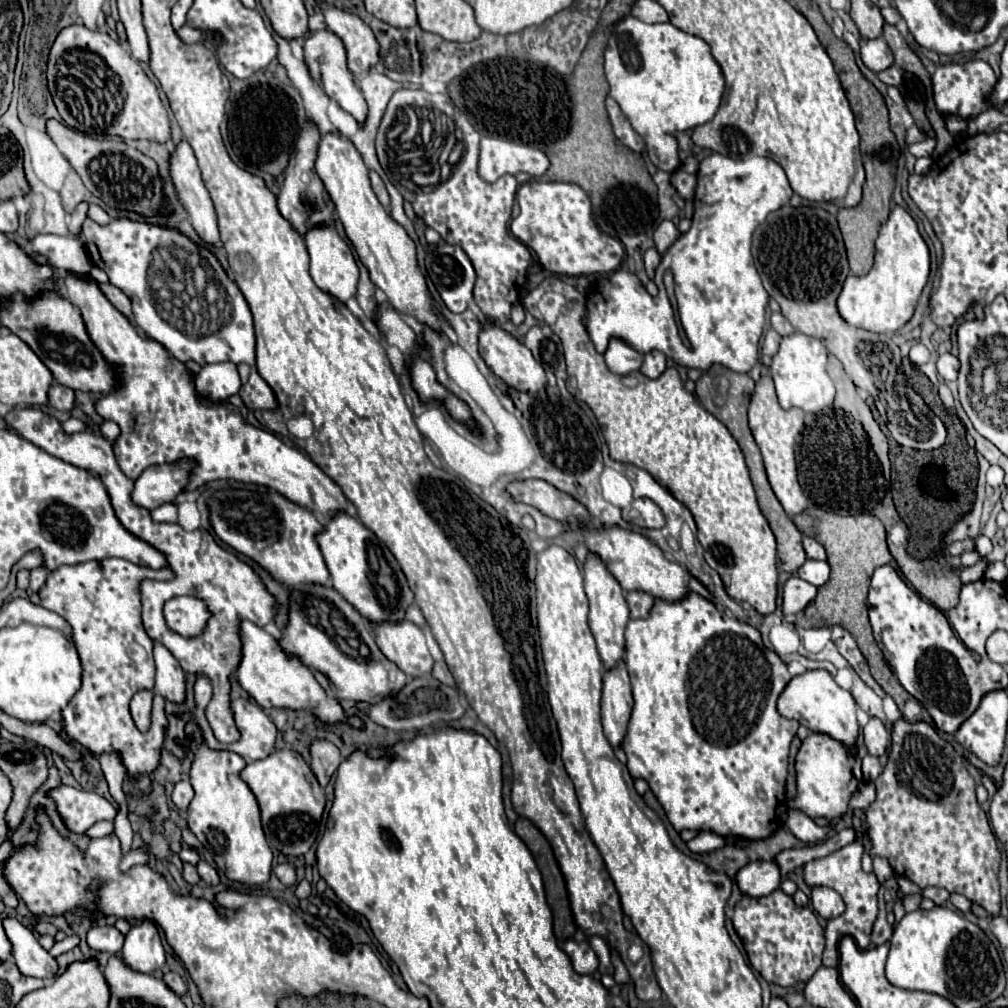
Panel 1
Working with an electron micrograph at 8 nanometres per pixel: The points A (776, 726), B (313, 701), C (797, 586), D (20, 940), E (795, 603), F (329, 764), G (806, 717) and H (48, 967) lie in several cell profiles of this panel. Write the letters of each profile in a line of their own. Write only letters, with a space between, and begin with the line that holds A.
A
B
C E
D H
F
G

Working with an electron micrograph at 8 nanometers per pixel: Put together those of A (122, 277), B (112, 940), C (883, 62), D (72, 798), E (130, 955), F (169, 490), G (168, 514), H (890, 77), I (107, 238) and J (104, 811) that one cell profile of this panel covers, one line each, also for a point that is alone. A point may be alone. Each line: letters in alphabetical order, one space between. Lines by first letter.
A I
B
C
D J
E
F
G
H

